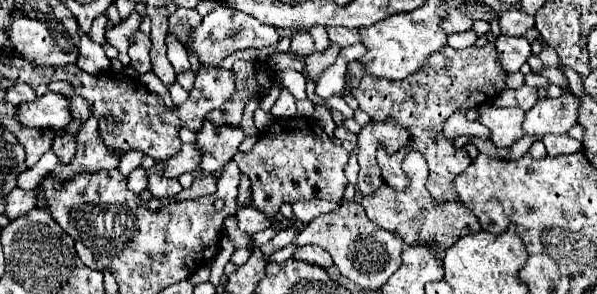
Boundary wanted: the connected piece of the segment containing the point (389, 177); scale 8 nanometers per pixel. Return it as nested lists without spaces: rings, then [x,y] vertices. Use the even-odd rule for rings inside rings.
[[[487,44],[485,48],[465,48],[465,50],[453,50],[453,48],[443,48],[443,52],[433,54],[429,58],[429,64],[425,68],[405,80],[385,80],[377,76],[365,74],[363,66],[359,62],[349,64],[349,74],[359,74],[357,82],[359,86],[353,90],[353,96],[359,102],[359,108],[367,112],[373,120],[385,120],[385,118],[395,118],[399,124],[409,128],[413,132],[413,140],[407,144],[407,148],[399,150],[397,154],[385,154],[383,150],[377,152],[377,162],[383,174],[383,180],[393,186],[395,190],[403,190],[409,184],[409,178],[403,174],[401,162],[407,154],[409,148],[415,148],[421,152],[427,160],[427,166],[431,168],[427,188],[431,196],[437,202],[459,202],[457,192],[453,188],[453,178],[471,164],[471,158],[467,156],[465,150],[455,148],[451,140],[443,136],[443,122],[455,112],[467,112],[469,108],[481,106],[483,102],[493,100],[499,92],[505,90],[505,80],[507,72],[501,70],[497,64],[497,50],[495,46]]]

